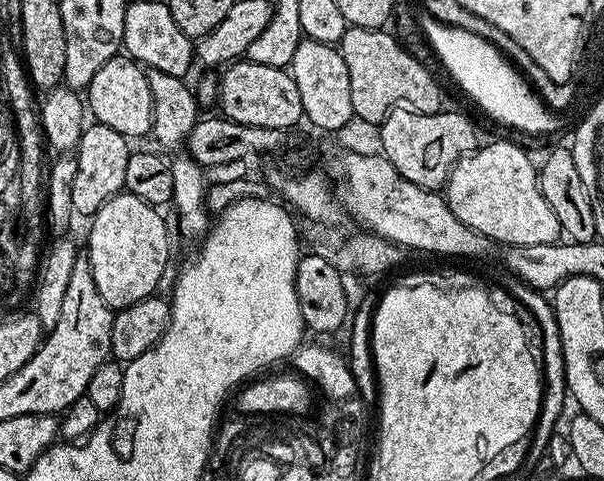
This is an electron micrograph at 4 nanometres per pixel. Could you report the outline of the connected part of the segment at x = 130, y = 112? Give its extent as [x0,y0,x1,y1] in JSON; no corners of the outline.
[87,55,153,139]

